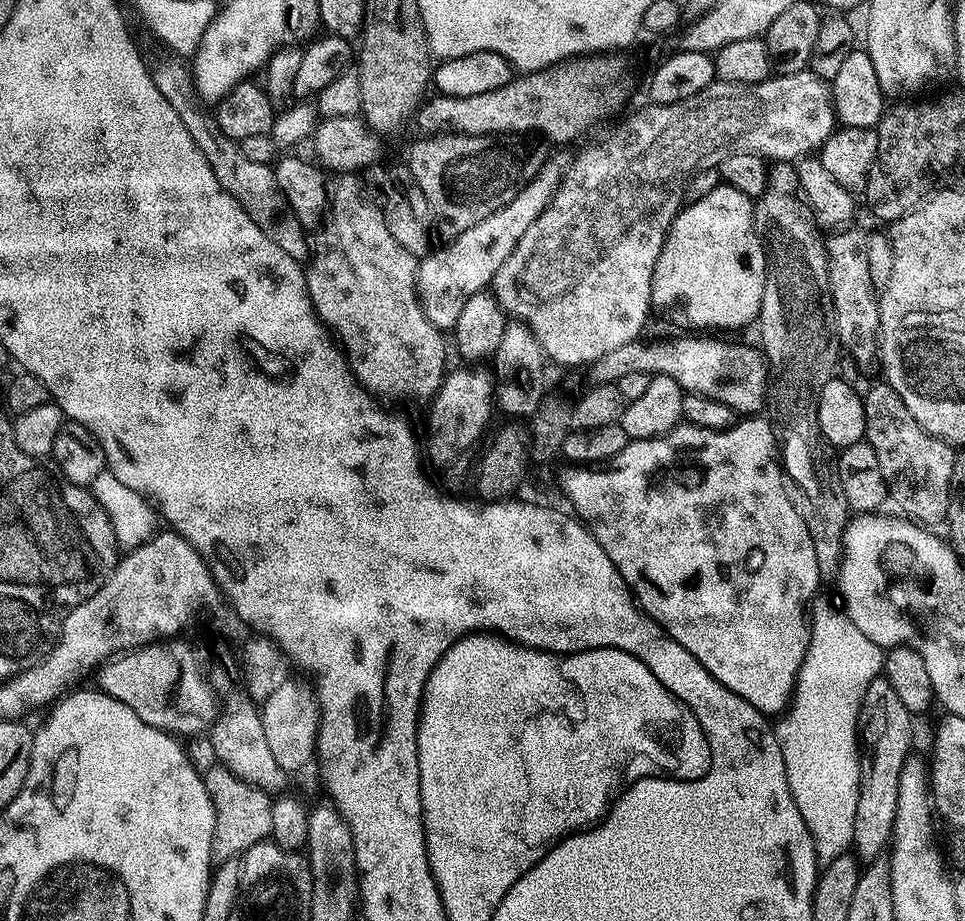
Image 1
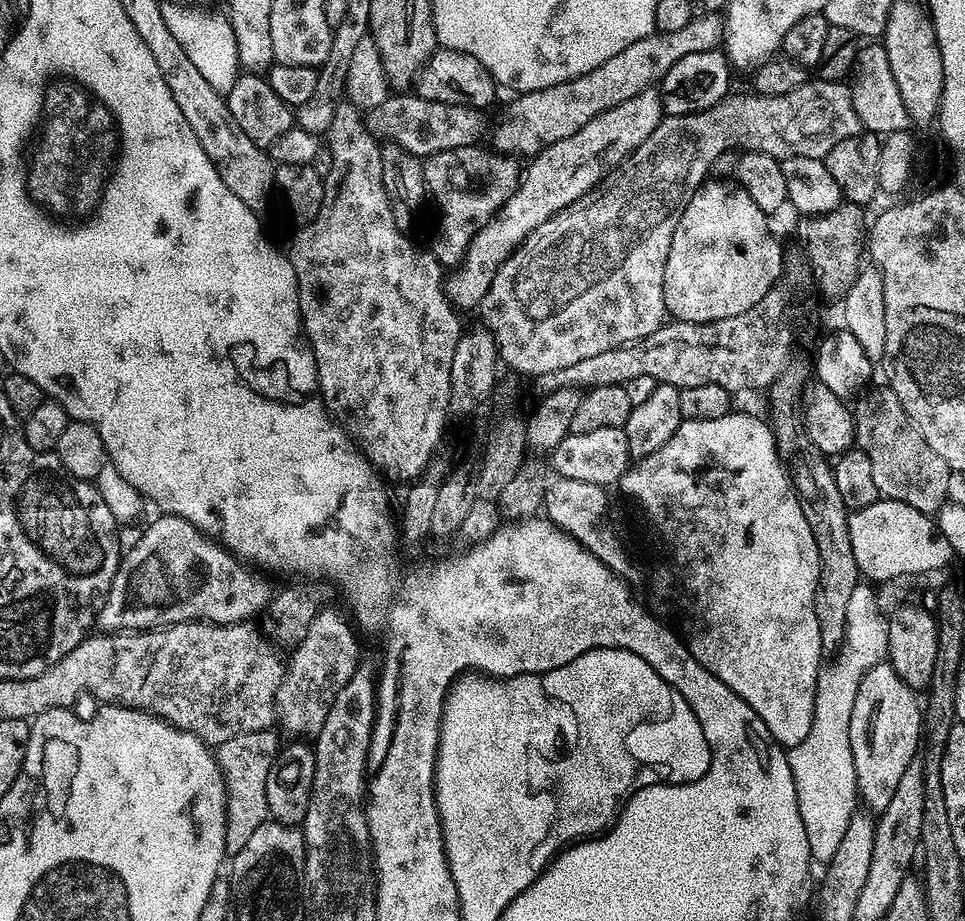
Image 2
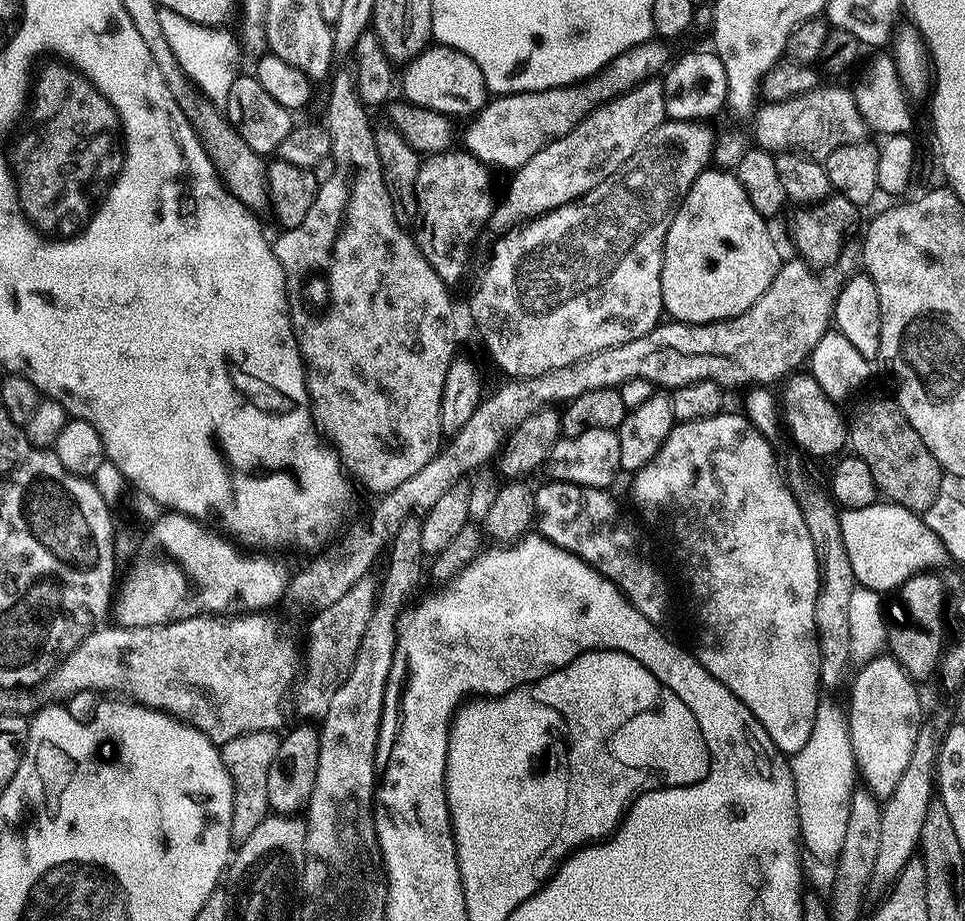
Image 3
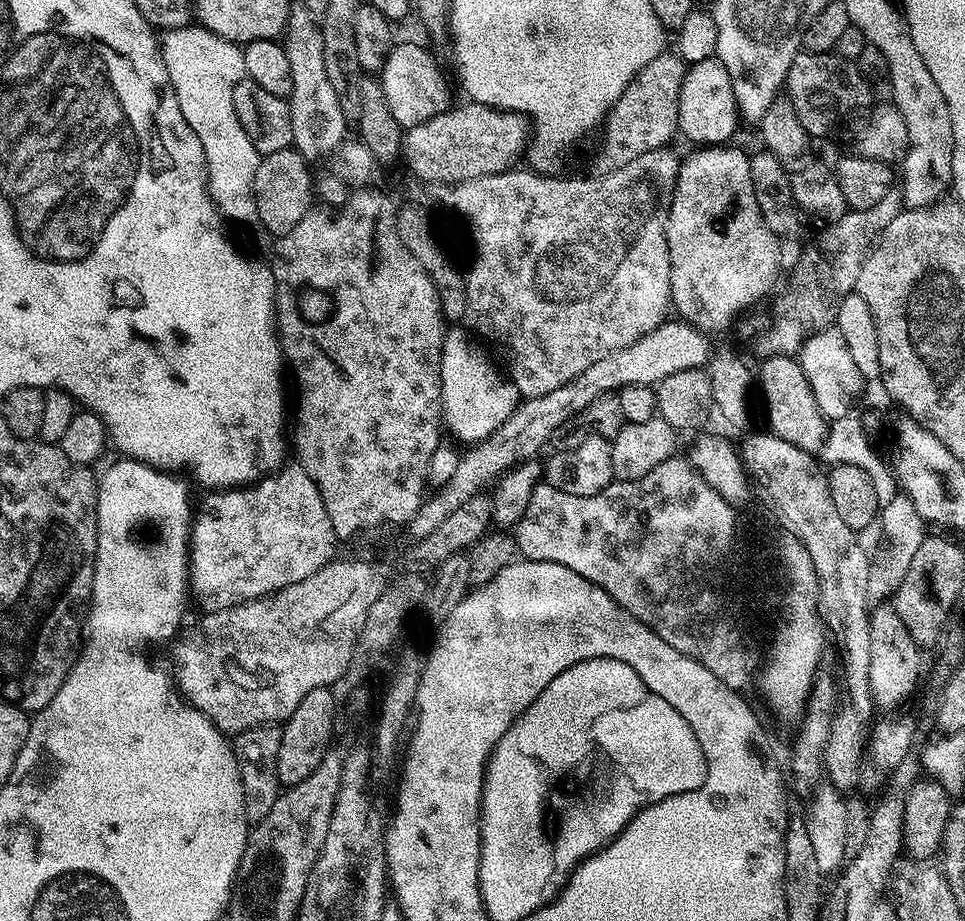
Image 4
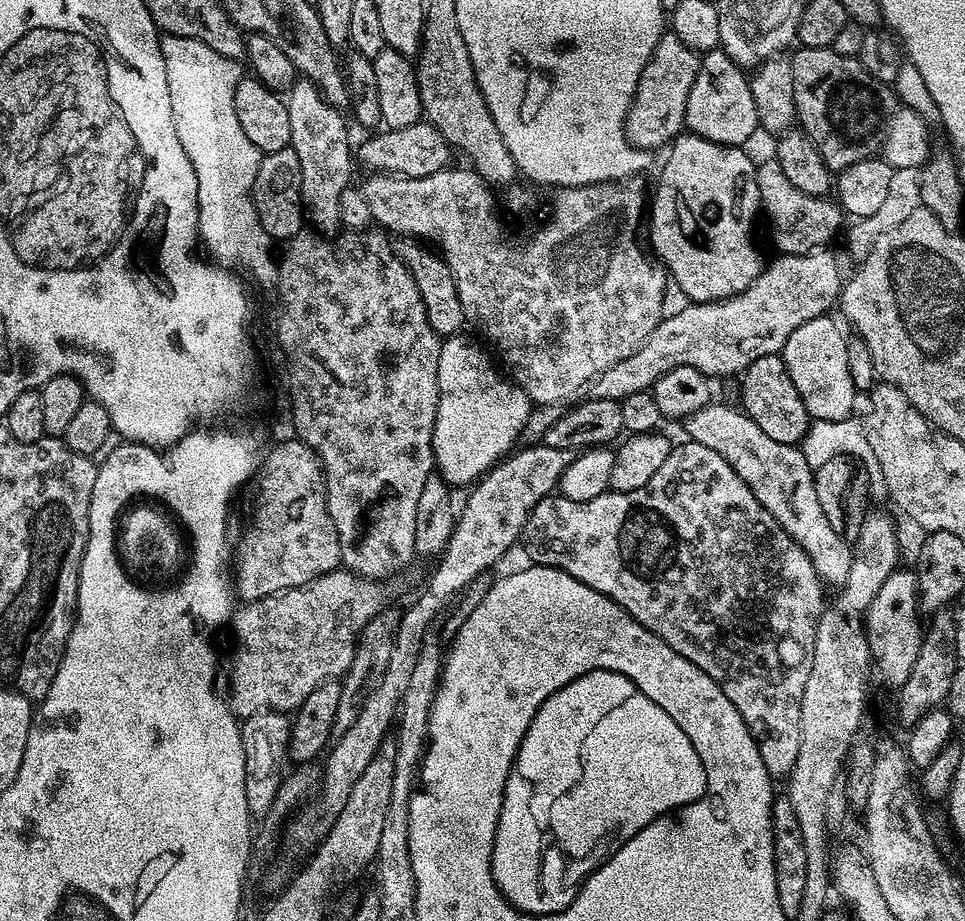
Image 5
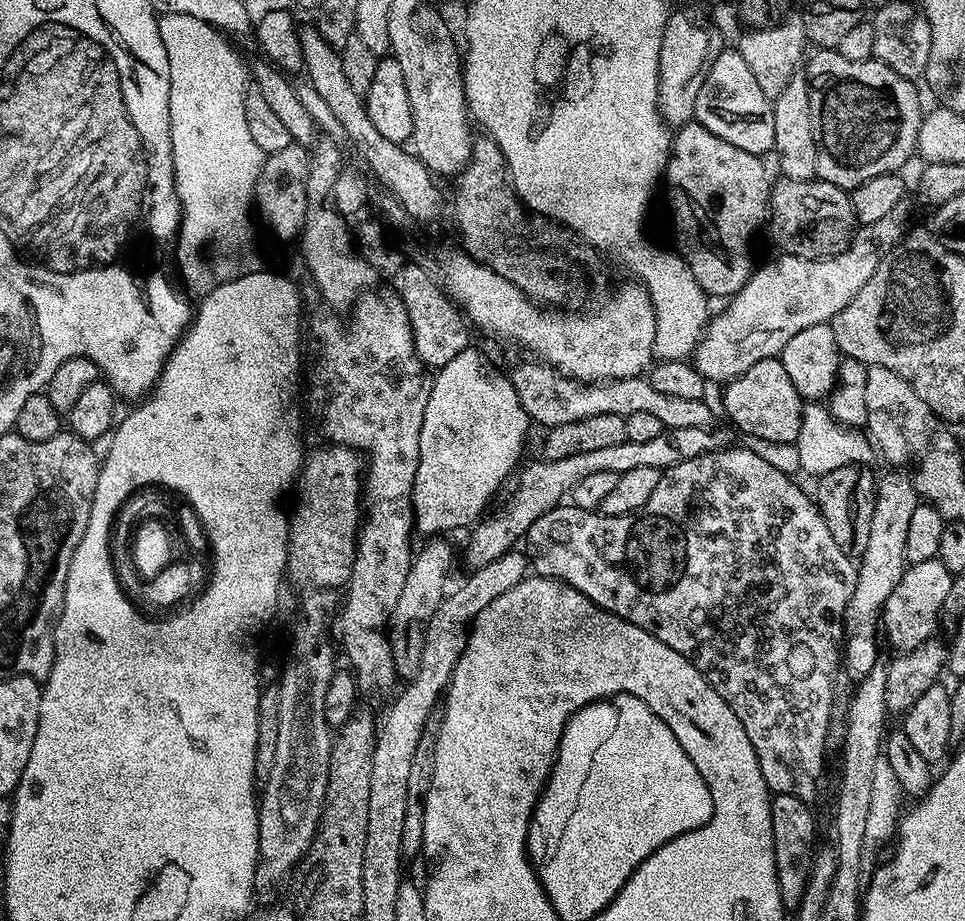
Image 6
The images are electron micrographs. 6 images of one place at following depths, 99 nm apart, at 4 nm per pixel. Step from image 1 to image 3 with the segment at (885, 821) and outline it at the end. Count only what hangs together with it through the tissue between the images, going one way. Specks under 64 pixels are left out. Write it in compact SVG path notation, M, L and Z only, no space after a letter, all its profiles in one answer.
M881 654L872 657L863 665L860 673L855 673L851 681L852 710L848 710L846 721L852 753L856 755L856 764L859 775L866 781L869 791L877 798L887 798L894 794L894 786L898 786L898 778L906 771L906 765L910 762L910 754L914 754L914 742L918 742L918 730L922 723L922 713L918 706L918 684L909 676L906 669L891 654Z

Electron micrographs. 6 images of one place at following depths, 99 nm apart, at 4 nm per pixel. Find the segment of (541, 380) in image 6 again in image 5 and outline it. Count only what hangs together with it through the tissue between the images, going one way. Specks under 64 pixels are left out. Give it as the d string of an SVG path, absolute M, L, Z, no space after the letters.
M713 402L683 421L687 436L693 443L707 446L722 454L732 469L751 488L751 492L771 516L803 547L815 572L825 585L841 587L849 574L853 547L835 533L818 503L814 469L802 450L791 444L774 441L759 429L758 424L739 409Z

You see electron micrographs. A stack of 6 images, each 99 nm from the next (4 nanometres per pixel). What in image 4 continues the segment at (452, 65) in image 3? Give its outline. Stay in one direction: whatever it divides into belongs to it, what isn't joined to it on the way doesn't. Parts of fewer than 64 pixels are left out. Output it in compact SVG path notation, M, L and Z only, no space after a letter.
M393 43L384 67L378 73L382 90L386 94L386 103L390 106L390 114L407 130L415 124L434 118L439 112L446 112L450 107L448 92L440 81L440 72L432 61L432 56L420 44Z

